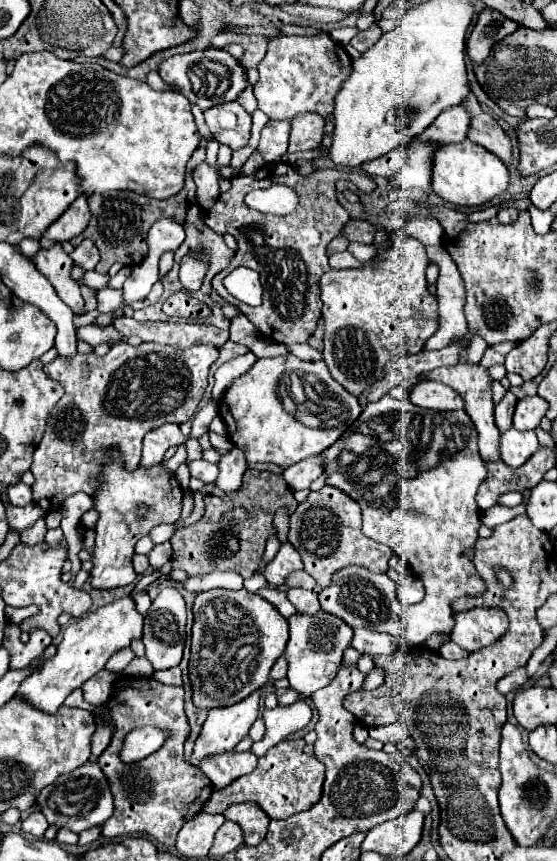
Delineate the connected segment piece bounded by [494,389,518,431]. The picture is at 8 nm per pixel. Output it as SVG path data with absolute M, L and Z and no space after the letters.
M508 389L506 395L502 397L502 401L496 405L494 417L496 417L496 425L498 425L500 431L512 427L512 415L514 415L514 405L516 405L516 401L518 401L516 395Z

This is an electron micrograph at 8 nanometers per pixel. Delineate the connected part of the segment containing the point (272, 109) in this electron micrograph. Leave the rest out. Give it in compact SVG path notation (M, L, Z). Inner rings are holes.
M326 33L320 37L280 35L270 39L268 53L260 61L258 71L260 79L254 85L254 95L258 99L258 109L270 119L294 119L298 113L306 111L328 117L334 109L334 99L342 81L346 81L352 73L352 59L348 51Z

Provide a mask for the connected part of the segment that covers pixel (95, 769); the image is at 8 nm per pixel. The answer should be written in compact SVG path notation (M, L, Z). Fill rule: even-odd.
M90 761L78 767L76 771L72 771L70 775L60 775L52 785L42 789L40 795L36 797L36 805L46 815L50 825L58 825L74 833L82 833L84 829L102 825L106 819L112 817L114 811L108 781L100 771L98 763L90 763Z

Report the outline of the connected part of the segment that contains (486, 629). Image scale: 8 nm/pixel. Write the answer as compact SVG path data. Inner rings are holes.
M480 607L454 613L454 629L450 633L452 641L458 643L468 653L484 649L500 641L508 631L508 617L502 609Z

